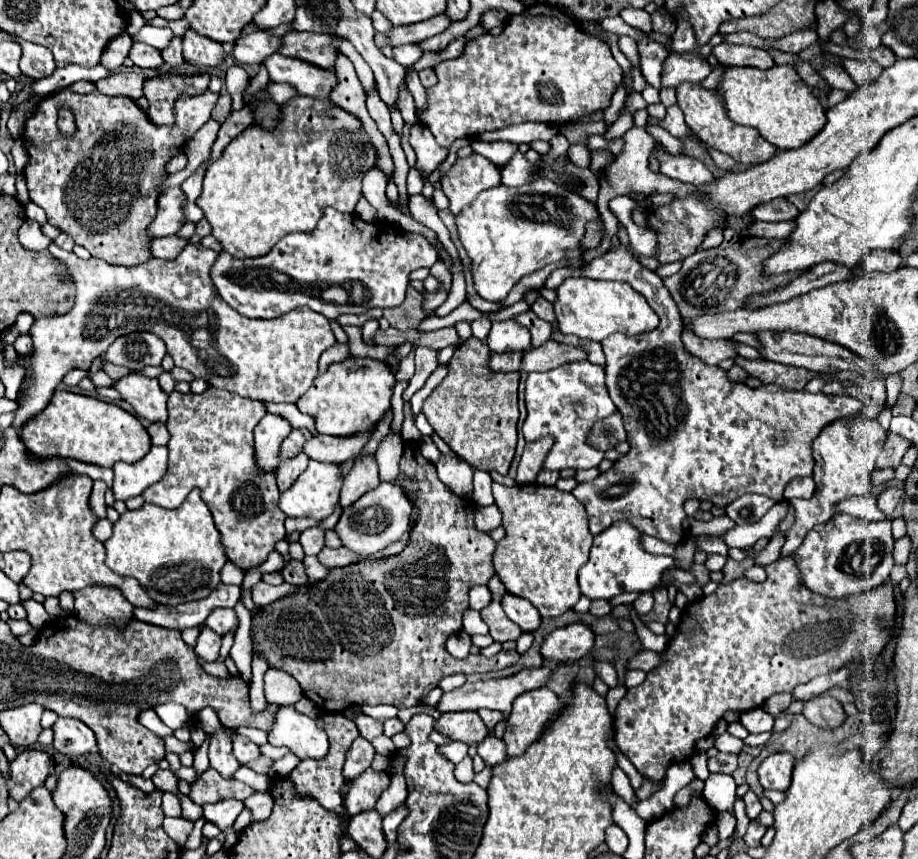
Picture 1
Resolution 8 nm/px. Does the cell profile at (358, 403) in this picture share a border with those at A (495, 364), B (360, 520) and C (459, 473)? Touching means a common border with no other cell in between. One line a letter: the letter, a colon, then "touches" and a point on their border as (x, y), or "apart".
A: apart
B: apart
C: apart

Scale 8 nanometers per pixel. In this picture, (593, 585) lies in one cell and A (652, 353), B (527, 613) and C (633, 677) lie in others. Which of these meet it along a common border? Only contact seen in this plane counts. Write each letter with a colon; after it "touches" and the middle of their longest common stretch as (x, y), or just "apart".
A: touches (620, 520)
B: apart
C: apart

